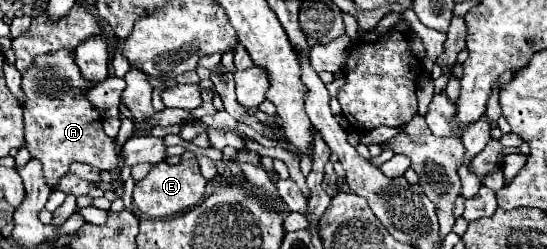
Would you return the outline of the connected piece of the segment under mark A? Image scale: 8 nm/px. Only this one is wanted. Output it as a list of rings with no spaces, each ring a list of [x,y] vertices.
[[[56,52],[52,56],[40,56],[36,64],[22,76],[24,88],[24,138],[32,158],[38,158],[44,166],[48,186],[58,184],[60,176],[68,172],[72,162],[92,164],[100,170],[118,170],[120,158],[114,138],[102,130],[100,114],[92,110],[92,104],[82,94],[90,84],[80,80],[80,70],[72,60],[72,52]]]

